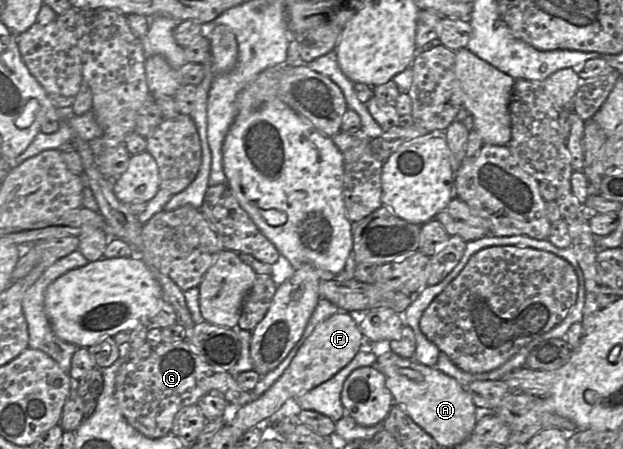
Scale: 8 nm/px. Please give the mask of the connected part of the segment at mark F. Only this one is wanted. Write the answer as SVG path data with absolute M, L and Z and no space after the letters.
M338 313L321 321L277 381L256 400L242 406L230 425L244 433L274 414L286 400L296 398L328 381L354 358L364 341L359 326L348 313Z

